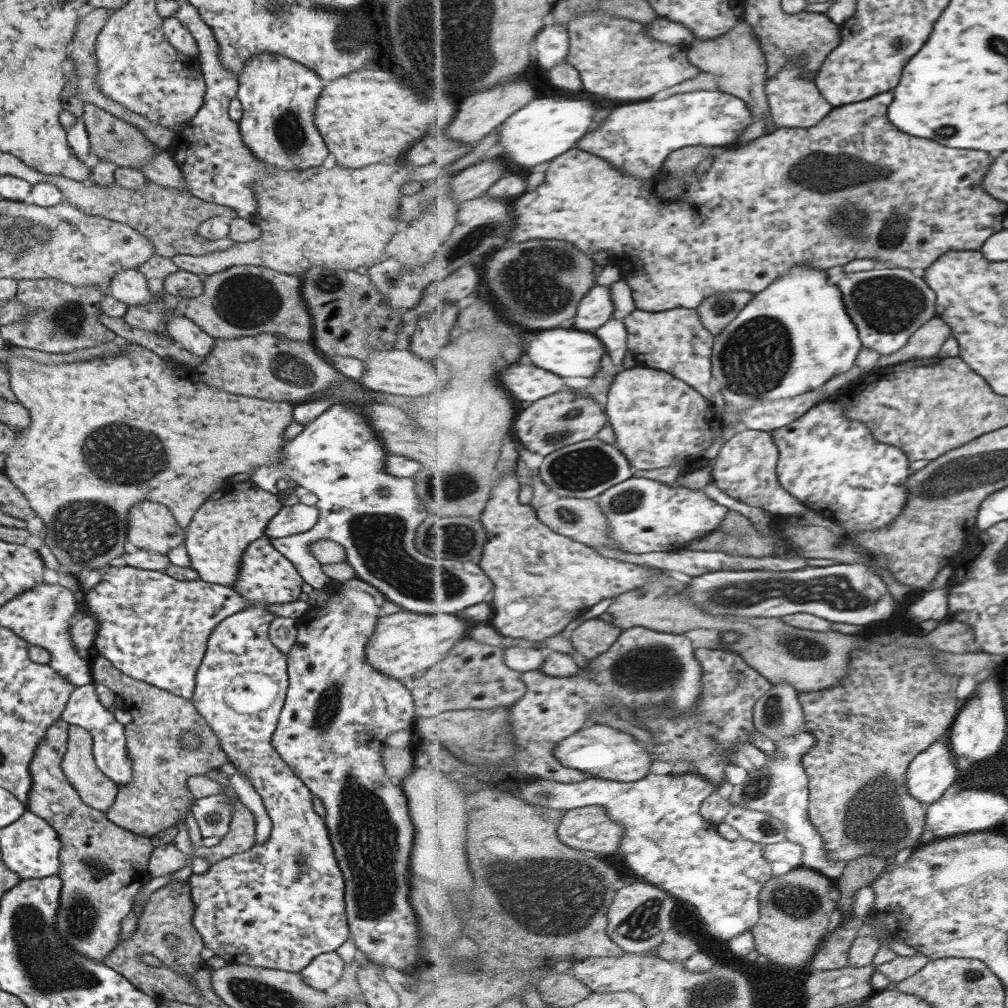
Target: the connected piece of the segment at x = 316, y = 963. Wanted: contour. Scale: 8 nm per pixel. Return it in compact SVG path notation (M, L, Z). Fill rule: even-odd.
M331 951L314 956L298 973L307 986L325 991L338 982L338 979L347 972L346 968L336 951Z

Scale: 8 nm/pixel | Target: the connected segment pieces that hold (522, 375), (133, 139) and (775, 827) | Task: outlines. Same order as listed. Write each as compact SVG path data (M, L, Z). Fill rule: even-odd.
M511 364L501 372L501 384L519 402L537 402L542 398L567 389L562 376L535 365Z
M84 104L82 106L82 121L84 122L84 127L86 133L88 134L88 145L89 150L91 150L91 154L94 154L97 158L101 160L108 160L109 162L113 162L117 167L121 168L142 168L144 166L144 162L149 160L154 154L158 151L167 151L168 146L165 147L165 150L158 150L158 148L149 140L145 138L145 135L138 129L135 128L132 124L128 122L123 122L119 120L116 116L109 114L109 112L105 112L92 104Z
M734 806L725 819L725 823L736 828L743 839L761 844L775 844L787 836L786 824L768 812Z

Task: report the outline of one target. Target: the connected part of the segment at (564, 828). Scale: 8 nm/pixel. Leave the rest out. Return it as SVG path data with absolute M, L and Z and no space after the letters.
M591 806L566 811L558 832L565 844L580 851L593 850L597 854L618 854L626 828L612 819L605 807Z

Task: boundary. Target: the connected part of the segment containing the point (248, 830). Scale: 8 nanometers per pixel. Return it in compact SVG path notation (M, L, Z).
M210 770L205 775L211 780L216 780L221 785L221 796L229 798L232 806L231 820L228 826L228 831L220 838L220 841L212 847L202 847L197 851L199 856L203 856L208 860L208 865L211 866L217 861L229 858L243 851L249 851L254 845L254 818L253 815L239 803L237 795L233 793L233 789L228 781L228 776L216 770Z

